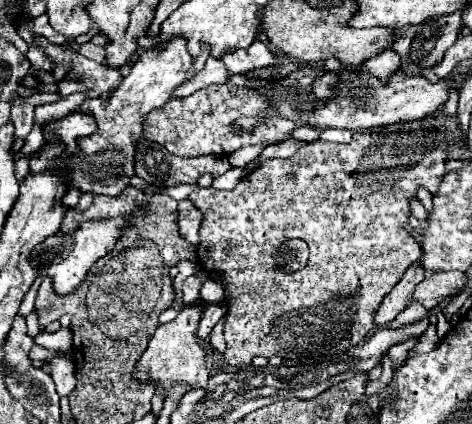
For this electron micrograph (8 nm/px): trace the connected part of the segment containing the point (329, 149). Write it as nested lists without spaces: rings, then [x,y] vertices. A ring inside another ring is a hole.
[[[424,118],[416,124],[402,124],[402,126],[388,126],[388,128],[378,128],[378,130],[364,130],[356,132],[352,136],[350,144],[332,144],[324,140],[310,142],[294,152],[290,158],[274,158],[262,162],[256,170],[252,170],[248,176],[240,180],[240,184],[234,190],[214,190],[214,188],[200,188],[194,190],[188,200],[204,214],[204,220],[200,224],[200,246],[198,246],[198,266],[204,268],[204,272],[212,278],[222,278],[226,282],[224,294],[230,298],[230,306],[224,318],[224,338],[226,338],[226,352],[224,358],[230,366],[242,368],[248,366],[254,356],[280,356],[282,360],[292,360],[292,362],[308,362],[308,360],[318,360],[322,356],[346,352],[348,348],[354,348],[356,344],[362,344],[370,332],[376,328],[374,324],[374,314],[378,312],[378,306],[382,304],[382,298],[400,282],[404,272],[420,258],[422,250],[416,244],[414,238],[408,236],[404,226],[408,224],[410,218],[410,200],[416,198],[418,188],[426,188],[430,194],[436,194],[440,188],[440,182],[446,174],[446,148],[448,148],[448,138],[446,130],[440,130],[434,126],[430,118]],[[360,166],[382,166],[378,172],[360,172]],[[288,238],[300,238],[300,240],[310,240],[310,260],[308,264],[292,274],[280,272],[276,266],[280,262],[280,244],[286,242]]]

